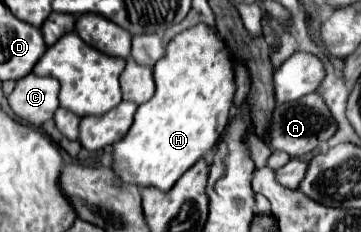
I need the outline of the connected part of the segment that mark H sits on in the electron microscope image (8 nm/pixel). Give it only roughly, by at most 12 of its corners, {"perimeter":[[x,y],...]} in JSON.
{"perimeter":[[216,27],[178,33],[114,145],[124,183],[170,191],[228,125]]}

